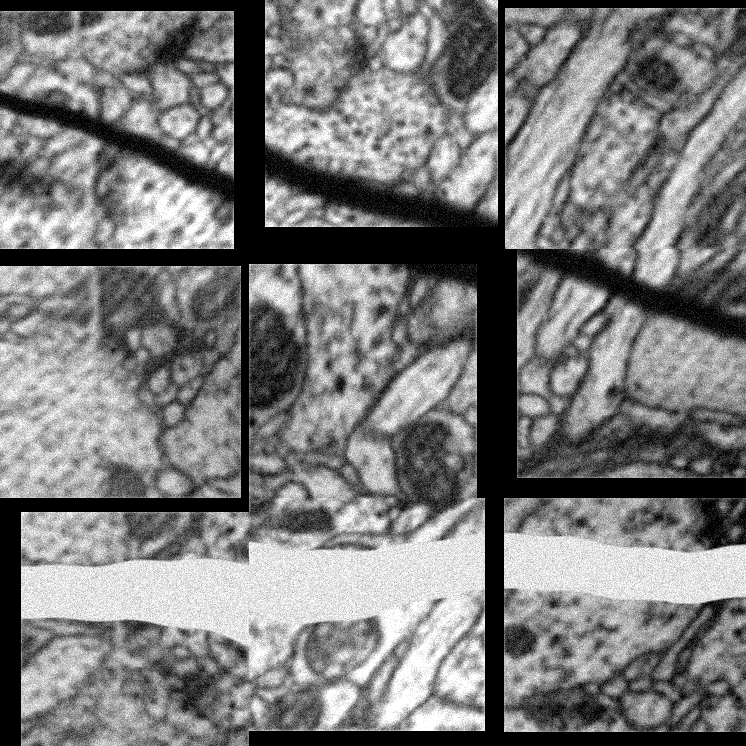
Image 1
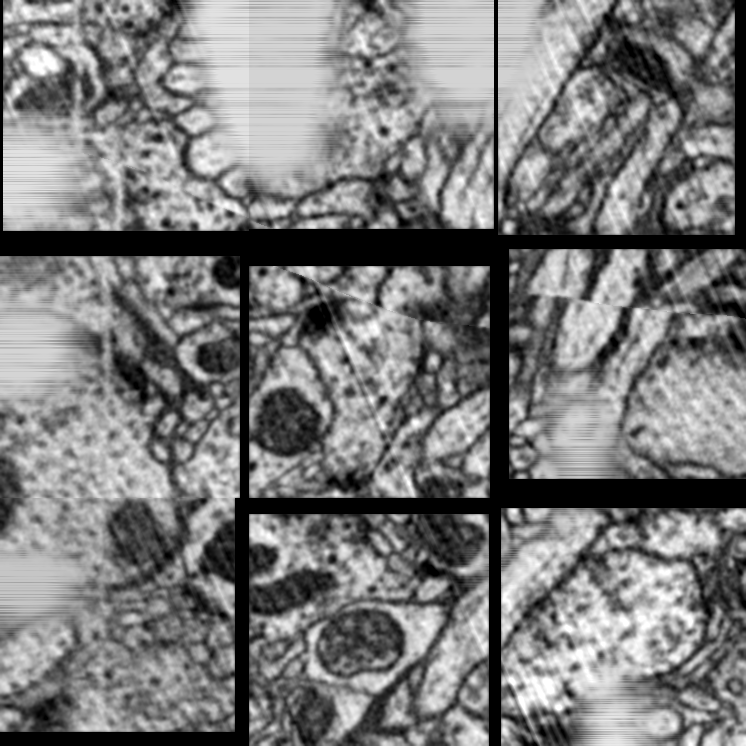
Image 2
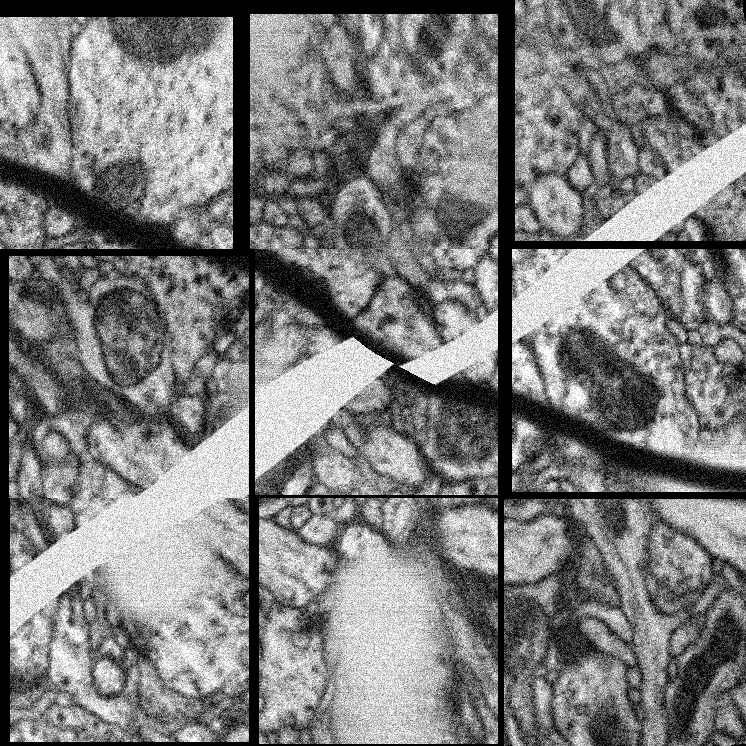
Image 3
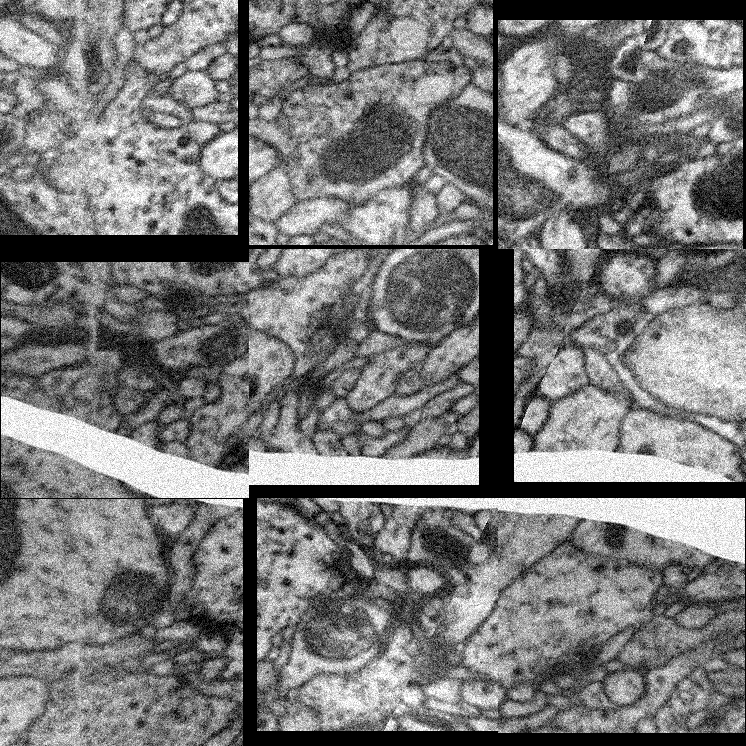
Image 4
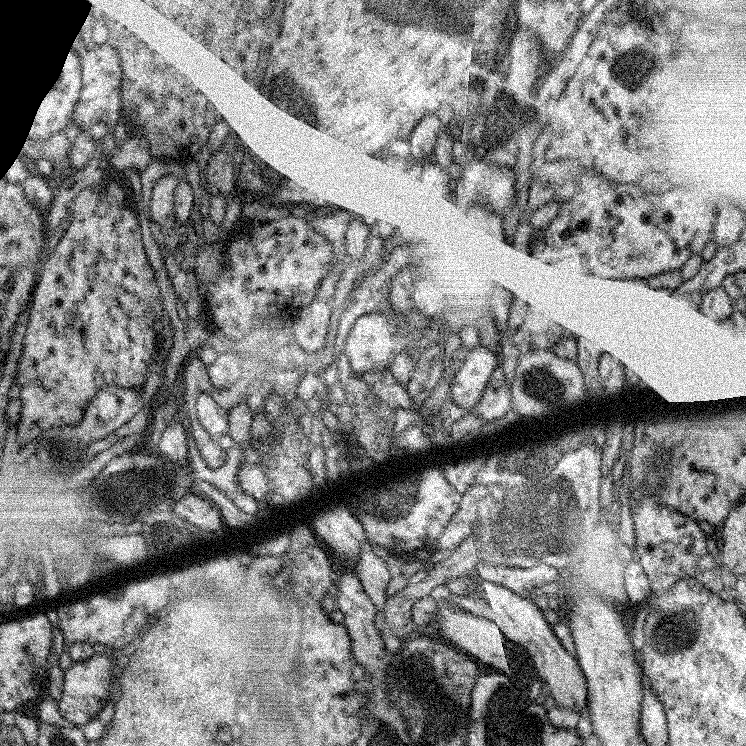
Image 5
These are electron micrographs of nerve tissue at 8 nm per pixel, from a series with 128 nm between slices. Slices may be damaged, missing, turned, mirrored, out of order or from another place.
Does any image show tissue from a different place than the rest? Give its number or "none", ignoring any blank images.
none

